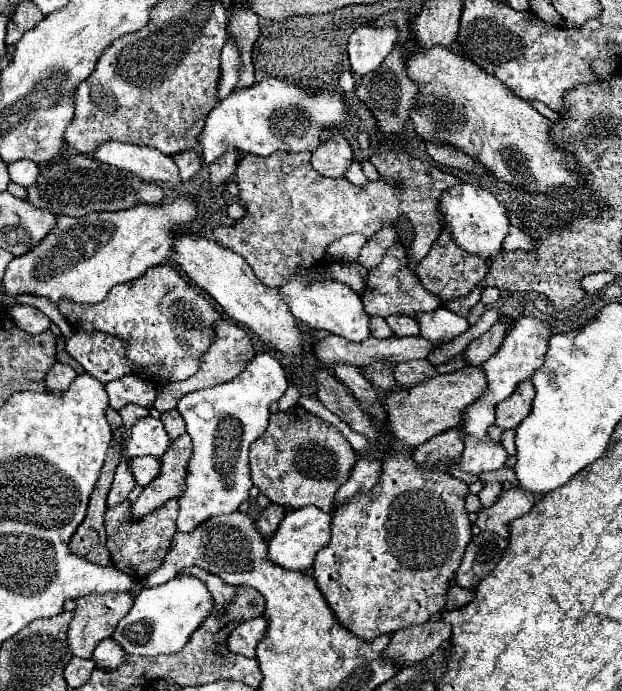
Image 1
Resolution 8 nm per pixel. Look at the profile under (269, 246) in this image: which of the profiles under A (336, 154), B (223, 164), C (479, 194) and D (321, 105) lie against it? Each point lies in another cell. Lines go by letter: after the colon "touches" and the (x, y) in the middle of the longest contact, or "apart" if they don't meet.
A: touches (318, 172)
B: touches (236, 165)
C: touches (442, 194)
D: touches (275, 151)

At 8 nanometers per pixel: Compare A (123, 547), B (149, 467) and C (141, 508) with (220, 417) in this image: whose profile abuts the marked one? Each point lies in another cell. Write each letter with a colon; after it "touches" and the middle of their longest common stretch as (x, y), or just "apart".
A: touches (177, 515)
B: apart
C: touches (187, 463)

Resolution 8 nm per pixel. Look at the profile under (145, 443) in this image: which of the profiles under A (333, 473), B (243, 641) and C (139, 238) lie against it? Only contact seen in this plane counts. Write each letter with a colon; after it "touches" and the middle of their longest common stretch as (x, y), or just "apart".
A: apart
B: apart
C: apart

